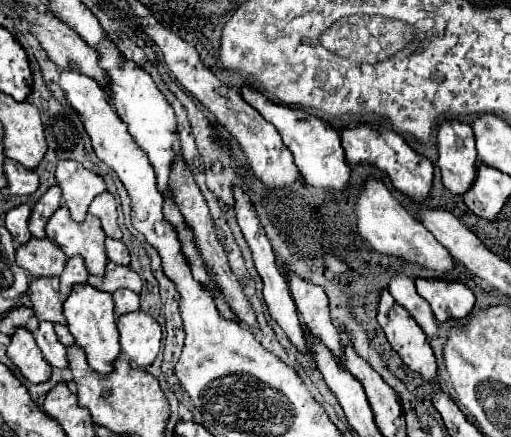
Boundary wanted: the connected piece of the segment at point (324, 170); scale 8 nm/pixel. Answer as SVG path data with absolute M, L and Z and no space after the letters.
M242 87L240 91L242 91L242 97L254 109L258 109L266 121L270 121L278 129L284 145L292 151L294 163L298 165L298 169L300 169L300 173L308 185L320 187L320 189L338 189L338 191L348 189L352 169L346 163L346 155L344 155L342 143L340 143L340 135L328 123L324 123L316 117L310 117L302 109L290 109L284 105L274 105L272 101L268 101L266 97L262 97L258 91L254 91L250 87Z

